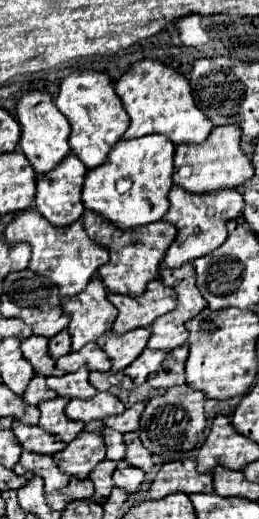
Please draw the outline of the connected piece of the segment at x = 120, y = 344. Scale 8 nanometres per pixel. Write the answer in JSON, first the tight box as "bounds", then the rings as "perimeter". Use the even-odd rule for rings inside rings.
{"bounds":[96,327,152,373],"perimeter":[[[142,327],[124,335],[106,333],[104,337],[98,337],[96,343],[112,359],[112,373],[120,373],[126,365],[130,365],[142,353],[142,349],[150,339],[150,333],[152,333],[150,327]]]}

